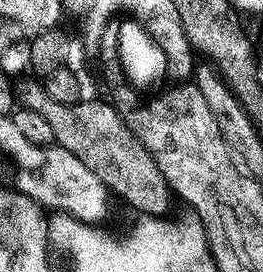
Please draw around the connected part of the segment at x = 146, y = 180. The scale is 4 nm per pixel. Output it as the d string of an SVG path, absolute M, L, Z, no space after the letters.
M24 77L18 83L18 99L23 106L34 109L54 129L55 146L66 149L102 181L113 196L116 195L124 203L129 203L144 217L164 217L168 214L168 202L173 202L174 196L168 190L166 177L158 169L154 157L134 137L134 133L124 124L115 106L103 107L100 103L77 102L75 105L58 104L52 101L44 92L43 86L38 85L35 78Z

